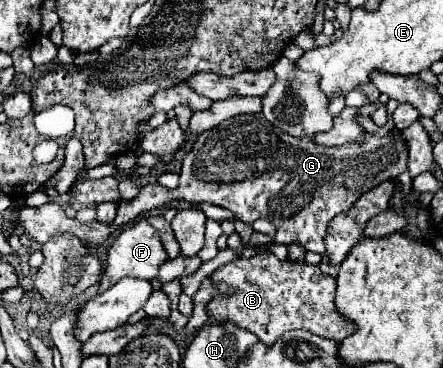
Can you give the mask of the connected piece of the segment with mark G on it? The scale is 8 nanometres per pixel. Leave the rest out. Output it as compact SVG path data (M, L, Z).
M262 113L238 115L232 119L226 119L224 123L198 135L198 139L194 141L194 149L190 153L186 153L186 157L182 161L178 189L166 189L156 181L142 185L138 195L132 201L124 199L118 203L118 211L116 211L116 217L112 223L100 223L100 221L80 223L76 219L68 219L64 209L54 201L48 201L46 205L40 205L40 207L22 207L16 211L18 213L16 219L24 227L24 233L28 237L36 239L38 243L46 243L56 233L72 233L80 241L88 243L88 247L100 247L116 231L120 231L122 227L136 221L136 217L146 215L154 209L162 209L168 203L182 199L188 203L220 205L220 207L232 211L234 217L244 223L254 223L260 217L270 219L276 225L274 243L282 243L282 245L300 243L308 251L324 255L326 253L324 237L326 237L328 223L334 219L334 215L338 215L338 211L348 211L362 193L374 189L382 181L398 177L406 169L408 169L408 149L406 149L406 143L402 141L402 135L398 135L398 139L394 139L392 135L384 135L384 137L368 135L368 143L362 143L362 145L350 143L350 145L340 145L340 147L324 147L324 145L314 143L312 137L298 139L298 137L286 135L278 127L272 127L272 123L268 123Z

